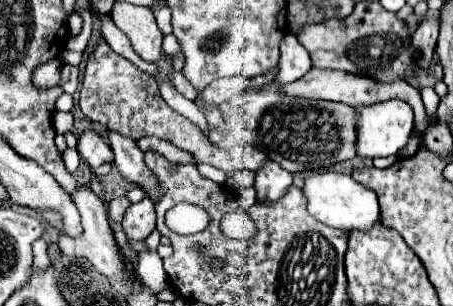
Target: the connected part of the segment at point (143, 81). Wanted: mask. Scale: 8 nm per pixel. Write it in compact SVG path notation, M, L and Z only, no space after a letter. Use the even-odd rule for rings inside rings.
M103 38L97 42L95 50L87 60L83 86L79 92L79 106L89 120L105 124L109 130L125 134L127 138L137 140L141 136L157 136L181 150L193 152L195 158L199 158L199 162L207 162L217 168L229 170L229 154L215 148L201 134L197 124L169 108L159 94L155 78L143 70L135 70L135 64L123 56L117 56Z

